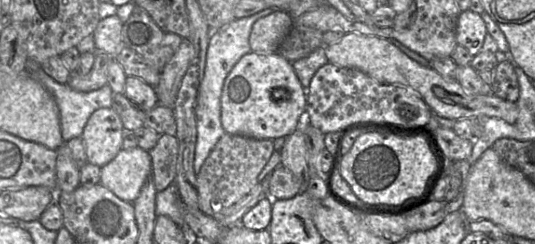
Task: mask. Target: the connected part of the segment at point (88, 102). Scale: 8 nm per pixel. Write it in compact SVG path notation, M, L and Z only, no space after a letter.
M27 59L25 72L39 81L54 97L60 117L64 142L81 137L90 116L100 108L111 108L113 91L106 84L91 92L78 92L68 84L61 84L50 77L40 66Z

